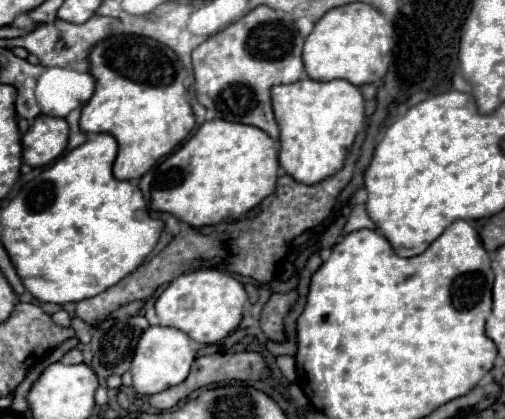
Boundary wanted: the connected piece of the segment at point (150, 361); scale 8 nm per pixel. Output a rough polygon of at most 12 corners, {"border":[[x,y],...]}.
{"border":[[149,326],[131,360],[139,396],[187,378],[195,350],[185,332]]}

